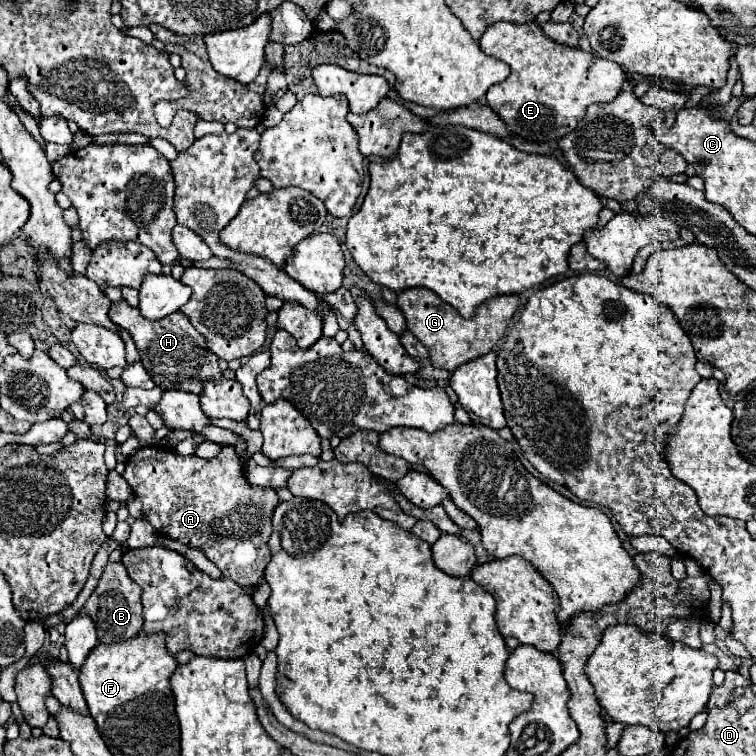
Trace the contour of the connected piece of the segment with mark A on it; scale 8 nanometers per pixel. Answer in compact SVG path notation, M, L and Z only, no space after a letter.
M144 446L126 460L124 478L130 484L134 496L142 500L142 514L158 534L178 540L190 548L200 548L206 558L212 560L222 570L222 574L234 580L238 586L258 584L266 564L270 562L266 540L272 532L270 516L280 498L274 488L248 484L244 478L244 466L236 456L234 446L224 446L222 452L210 460L202 460L198 456L182 456L174 450Z

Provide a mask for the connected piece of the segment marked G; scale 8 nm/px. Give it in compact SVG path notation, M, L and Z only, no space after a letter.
M408 288L398 294L398 308L404 312L408 330L428 348L432 364L448 372L454 372L458 366L488 354L506 334L518 306L518 294L502 294L498 298L486 300L472 318L462 318L450 304L440 300L428 288Z

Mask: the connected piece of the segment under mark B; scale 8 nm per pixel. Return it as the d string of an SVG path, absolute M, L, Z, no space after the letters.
M108 562L102 576L100 576L100 582L96 586L96 590L92 592L92 596L86 600L84 608L82 608L82 614L88 614L94 624L96 624L96 630L98 630L98 640L100 642L124 642L124 640L130 640L134 636L138 636L142 632L142 588L130 580L126 568L122 568L122 564L112 564Z

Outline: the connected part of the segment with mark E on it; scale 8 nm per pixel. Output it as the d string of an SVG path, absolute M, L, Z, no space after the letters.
M496 22L486 28L480 48L484 54L510 66L510 76L488 90L488 106L506 120L516 136L528 142L560 140L578 126L590 104L614 100L624 82L624 70L616 62L598 58L580 48L556 44L534 22L524 26Z

